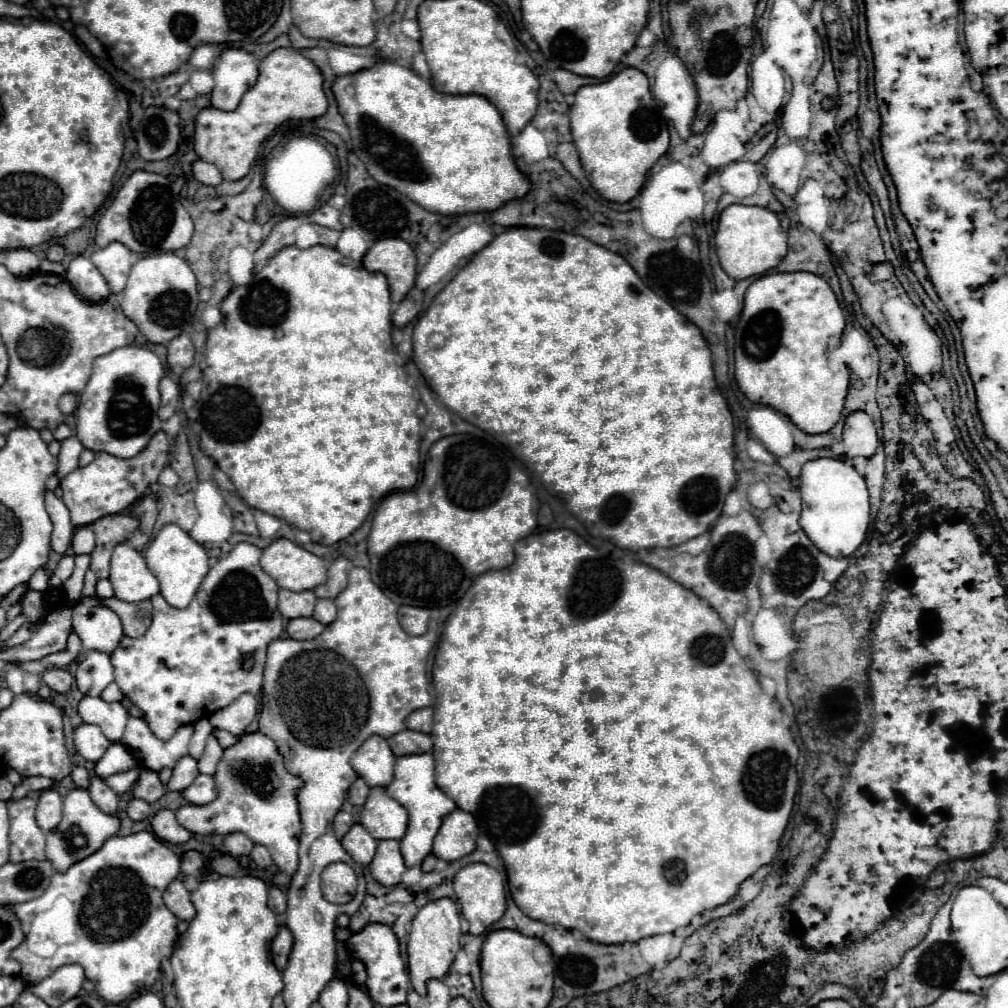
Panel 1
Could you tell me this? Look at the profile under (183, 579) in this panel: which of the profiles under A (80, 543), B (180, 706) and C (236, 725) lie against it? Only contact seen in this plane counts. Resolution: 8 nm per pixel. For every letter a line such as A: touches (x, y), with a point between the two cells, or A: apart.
A: apart
B: touches (191, 599)
C: apart

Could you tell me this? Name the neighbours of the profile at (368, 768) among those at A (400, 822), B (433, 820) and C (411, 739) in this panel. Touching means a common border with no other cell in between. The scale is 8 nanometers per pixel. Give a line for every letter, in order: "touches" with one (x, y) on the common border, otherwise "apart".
A: touches (378, 786)
B: touches (393, 771)
C: touches (390, 748)

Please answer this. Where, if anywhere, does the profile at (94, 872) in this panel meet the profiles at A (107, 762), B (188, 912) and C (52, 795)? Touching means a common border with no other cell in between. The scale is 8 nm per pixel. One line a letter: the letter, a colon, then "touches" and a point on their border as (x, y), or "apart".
A: apart
B: touches (165, 903)
C: apart

